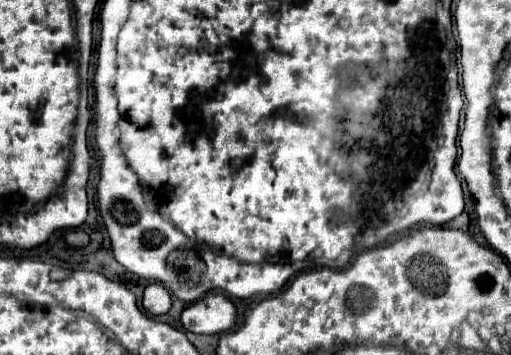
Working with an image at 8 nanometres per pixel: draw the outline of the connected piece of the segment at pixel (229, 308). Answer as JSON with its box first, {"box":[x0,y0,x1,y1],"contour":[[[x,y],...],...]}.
{"box":[180,292,236,334],"contour":[[[208,292],[204,298],[186,306],[180,314],[180,322],[188,332],[196,334],[220,334],[234,326],[236,308],[224,296]]]}

